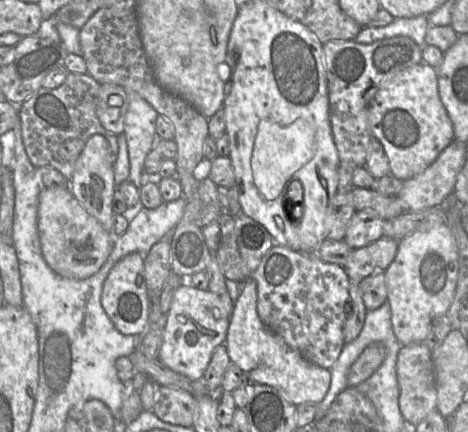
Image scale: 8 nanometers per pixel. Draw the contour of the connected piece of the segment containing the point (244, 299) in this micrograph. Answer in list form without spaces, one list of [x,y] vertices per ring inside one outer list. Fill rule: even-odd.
[[[252,277],[247,278],[241,284],[241,292],[234,304],[224,342],[231,362],[239,367],[252,383],[269,385],[280,390],[295,406],[306,402],[319,403],[325,397],[330,386],[330,369],[309,362],[299,352],[289,347],[279,335],[270,330],[258,316],[257,298],[256,281]]]

